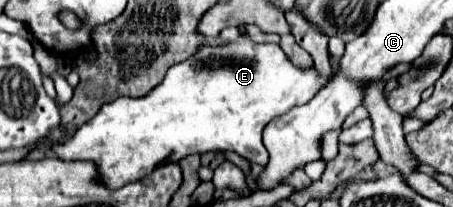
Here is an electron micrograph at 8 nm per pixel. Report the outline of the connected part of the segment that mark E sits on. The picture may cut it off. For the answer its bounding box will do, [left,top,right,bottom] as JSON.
[53,27,327,189]

